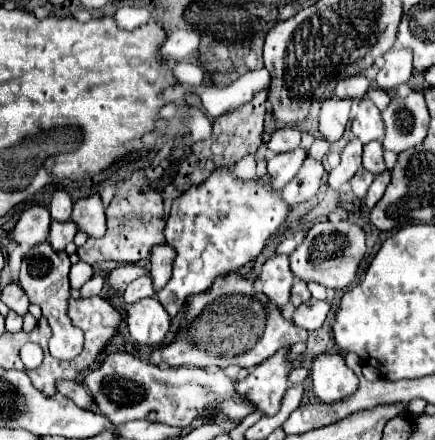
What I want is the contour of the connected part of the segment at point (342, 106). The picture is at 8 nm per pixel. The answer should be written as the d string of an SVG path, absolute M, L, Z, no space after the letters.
M328 98L322 102L320 110L320 132L328 142L336 142L342 138L342 132L348 124L352 100L334 100Z

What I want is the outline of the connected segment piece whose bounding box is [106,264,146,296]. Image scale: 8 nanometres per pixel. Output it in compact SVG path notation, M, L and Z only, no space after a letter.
M138 264L118 266L118 268L114 268L114 270L106 276L108 290L118 296L118 294L122 294L122 292L126 290L126 286L128 286L134 278L138 278L138 276L142 276L142 274L146 274L146 268L142 268L142 266L138 266Z

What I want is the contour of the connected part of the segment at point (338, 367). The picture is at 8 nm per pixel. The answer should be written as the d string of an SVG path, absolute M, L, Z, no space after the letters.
M322 352L312 362L312 384L314 394L322 402L338 402L356 390L358 378L346 366L344 356L338 352Z

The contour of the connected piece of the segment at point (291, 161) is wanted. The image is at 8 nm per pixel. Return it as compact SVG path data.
M296 148L296 150L290 150L288 154L276 154L274 158L270 158L268 160L268 174L272 178L272 186L282 190L296 176L306 154L308 152L304 148Z

